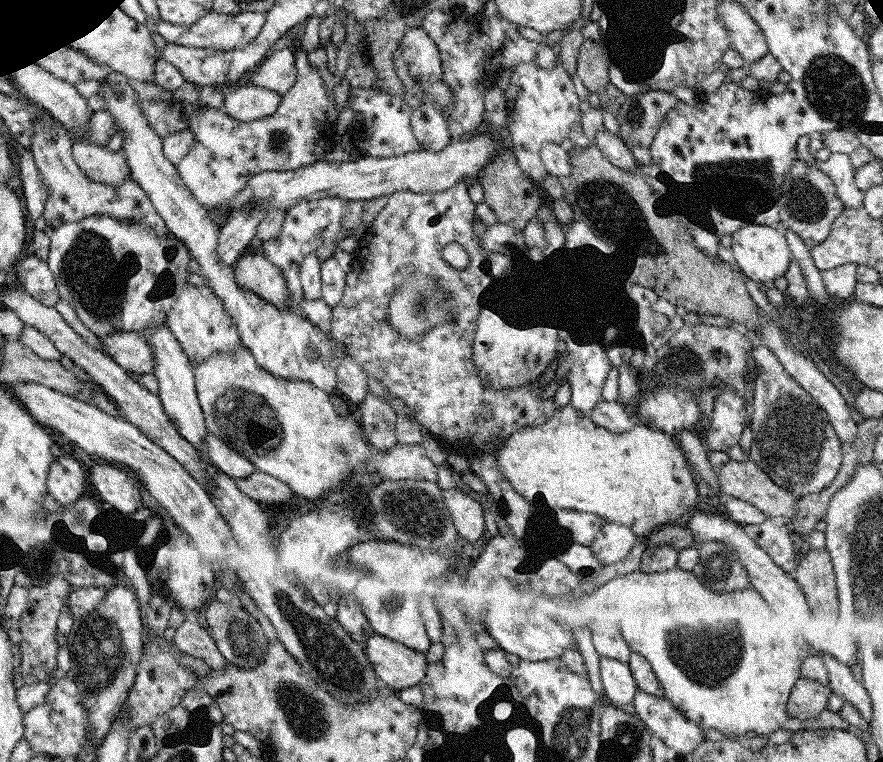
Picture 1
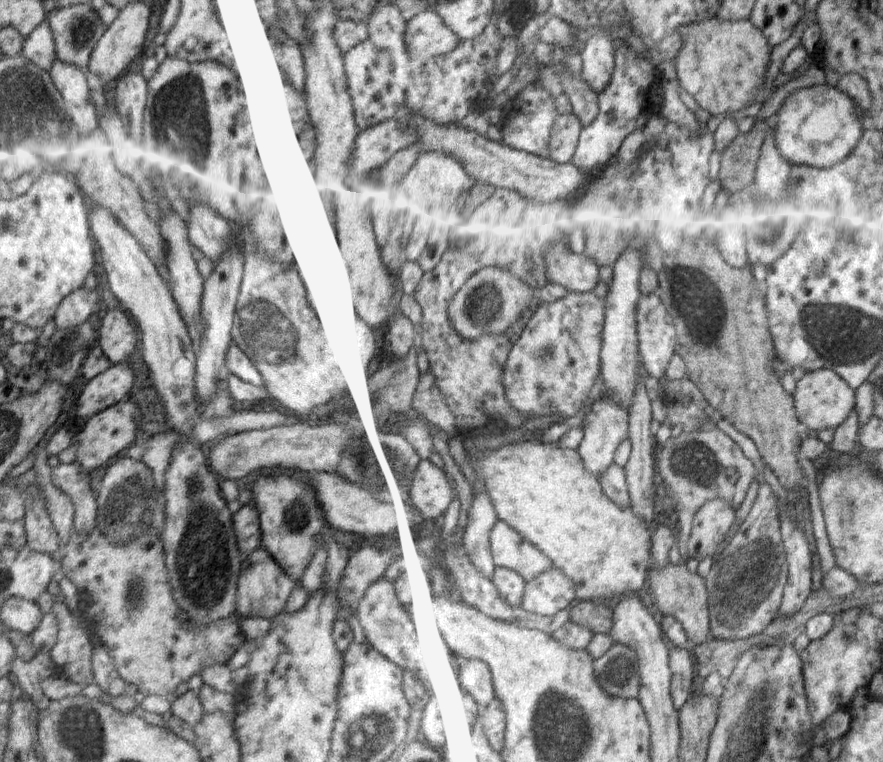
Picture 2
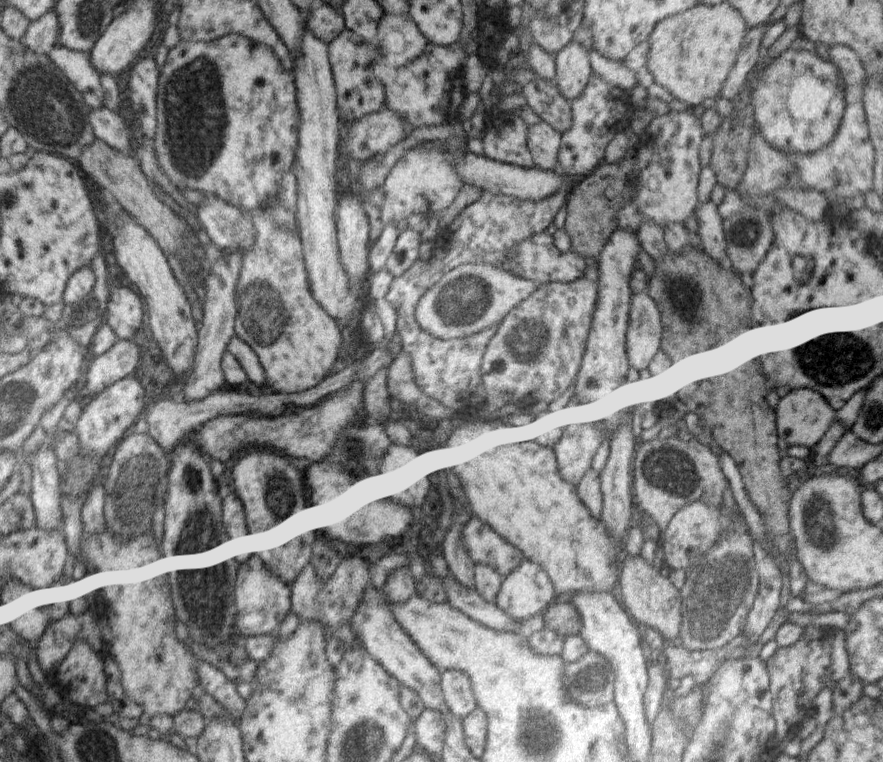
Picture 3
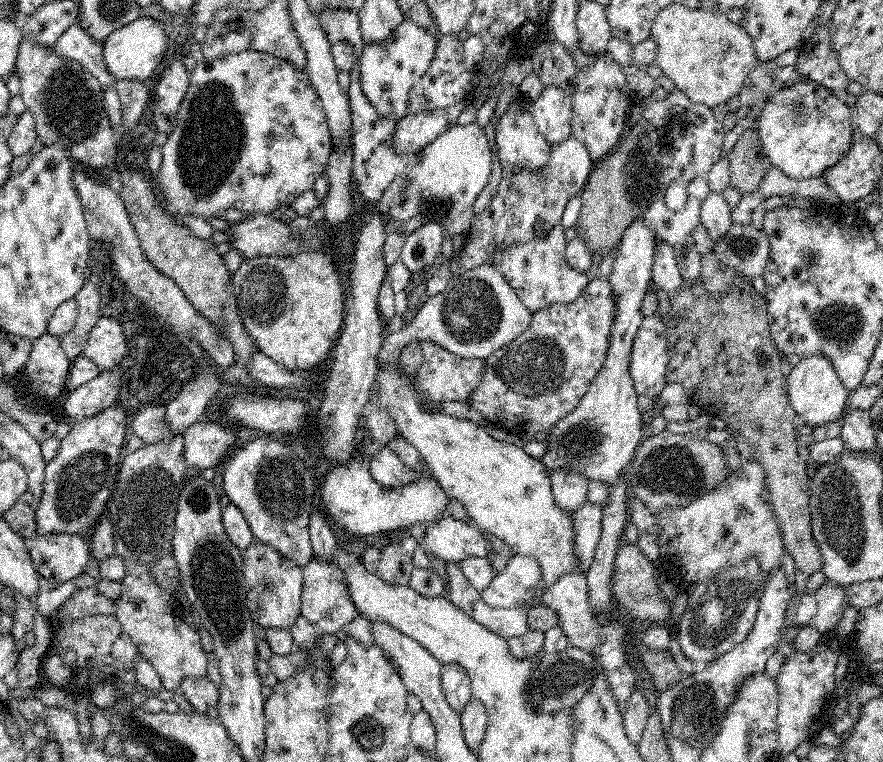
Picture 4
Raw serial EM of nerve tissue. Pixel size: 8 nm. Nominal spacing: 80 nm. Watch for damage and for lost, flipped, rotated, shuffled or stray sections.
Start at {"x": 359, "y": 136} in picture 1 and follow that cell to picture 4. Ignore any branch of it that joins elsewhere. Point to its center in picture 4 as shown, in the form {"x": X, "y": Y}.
{"x": 517, "y": 140}

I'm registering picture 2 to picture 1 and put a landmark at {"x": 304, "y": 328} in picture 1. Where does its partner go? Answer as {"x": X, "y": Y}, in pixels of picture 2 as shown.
{"x": 389, "y": 281}

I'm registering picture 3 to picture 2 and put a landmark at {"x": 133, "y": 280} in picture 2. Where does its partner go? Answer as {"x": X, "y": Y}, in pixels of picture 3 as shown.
{"x": 135, "y": 257}

